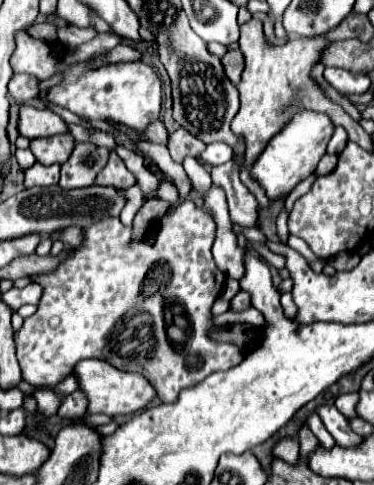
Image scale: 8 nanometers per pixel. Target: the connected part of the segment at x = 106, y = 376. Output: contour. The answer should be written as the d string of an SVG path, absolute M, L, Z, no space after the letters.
M81 360L73 368L73 376L77 378L79 390L87 398L87 414L127 416L143 410L149 404L149 400L155 396L151 384L143 376L137 376L135 372L121 372L101 360Z

